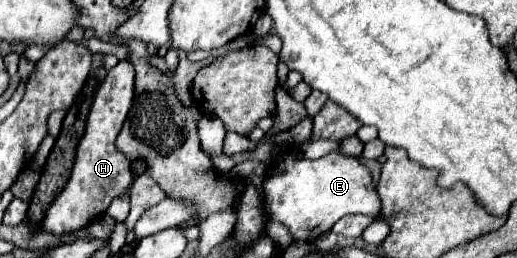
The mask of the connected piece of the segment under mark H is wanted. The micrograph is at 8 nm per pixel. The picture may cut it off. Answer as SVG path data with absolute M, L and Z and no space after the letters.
M126 60L118 62L112 70L108 70L104 80L96 91L94 104L88 114L86 130L76 148L76 158L72 166L72 174L62 188L62 192L54 198L54 202L44 212L40 222L40 230L50 234L62 234L66 230L74 230L90 224L94 218L106 212L112 198L130 190L134 182L134 174L130 170L130 160L116 150L114 140L126 120L126 114L132 106L132 80L134 68Z

